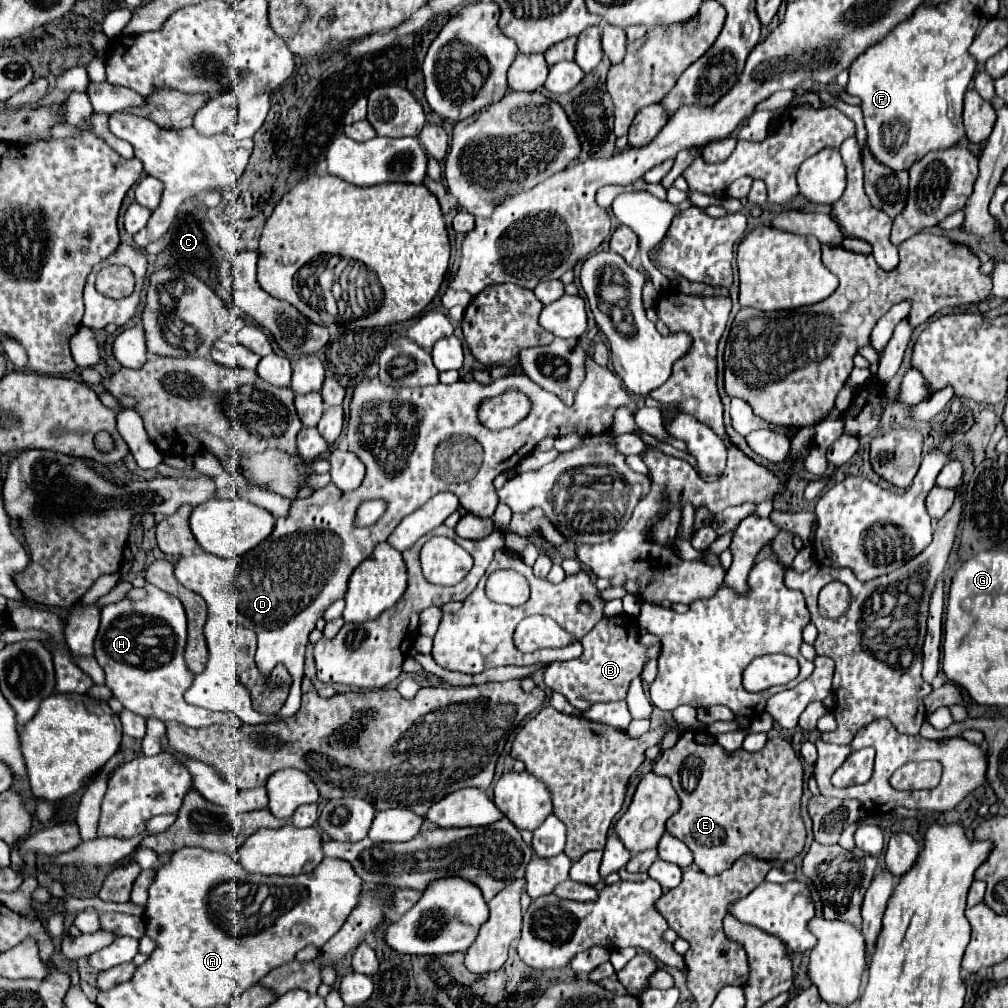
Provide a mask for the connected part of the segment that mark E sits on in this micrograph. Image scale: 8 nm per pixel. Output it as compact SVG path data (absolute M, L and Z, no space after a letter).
M687 729L671 749L663 751L653 773L667 775L681 799L679 813L667 821L667 833L691 849L703 873L719 875L743 853L785 863L803 851L807 837L799 813L803 765L787 739L773 737L757 753L741 749L729 757L721 745L707 739L705 731Z

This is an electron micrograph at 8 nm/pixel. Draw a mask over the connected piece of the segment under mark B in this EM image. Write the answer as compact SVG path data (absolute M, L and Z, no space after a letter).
M627 617L627 627L615 625L613 619L603 619L583 637L583 655L573 661L555 661L545 669L545 685L551 691L565 695L565 699L585 711L599 701L621 701L629 691L629 683L641 673L645 665L645 645L639 643L637 621Z

